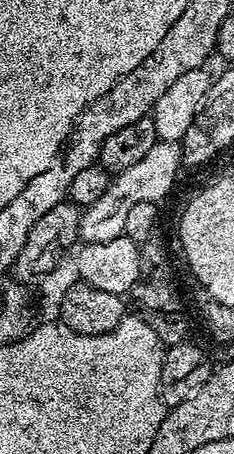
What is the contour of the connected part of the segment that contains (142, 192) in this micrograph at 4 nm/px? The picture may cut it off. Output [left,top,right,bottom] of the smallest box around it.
[79,141,182,242]

